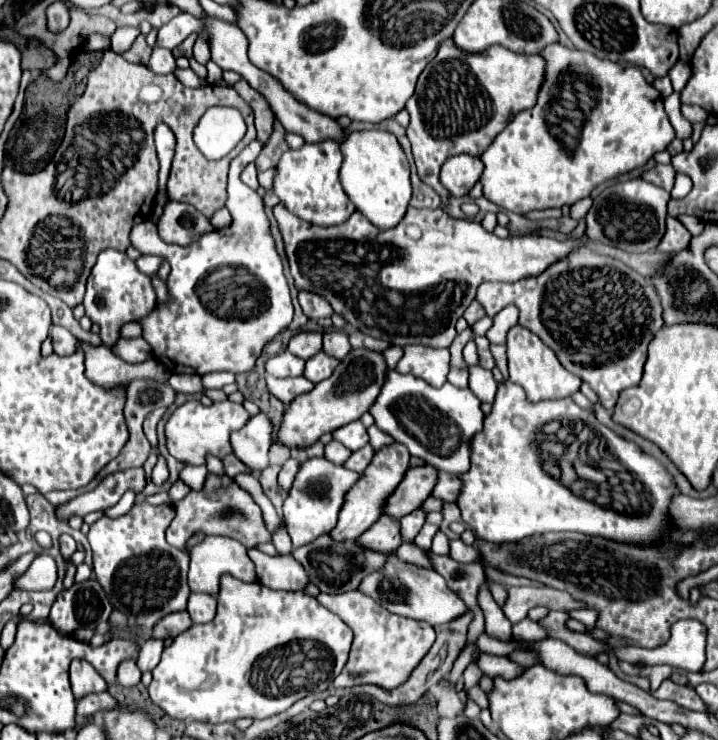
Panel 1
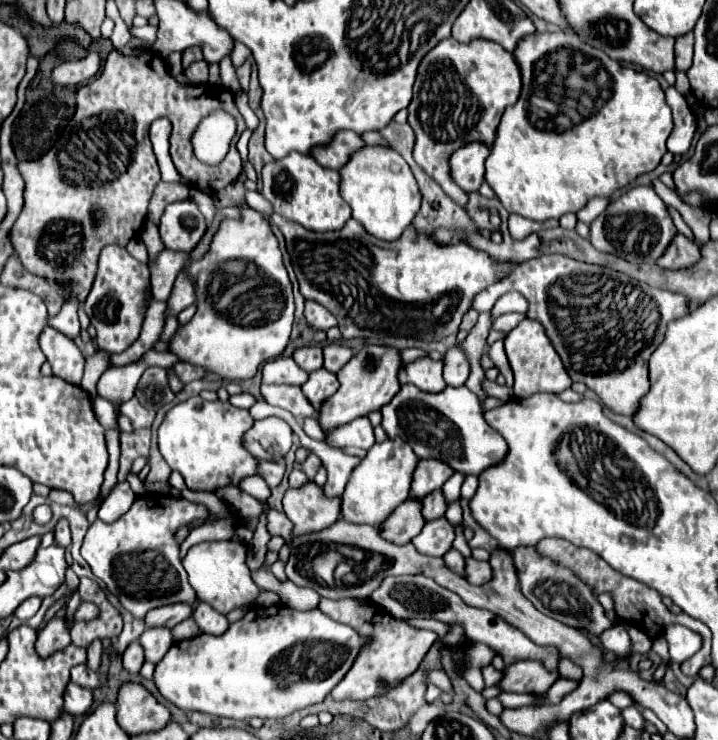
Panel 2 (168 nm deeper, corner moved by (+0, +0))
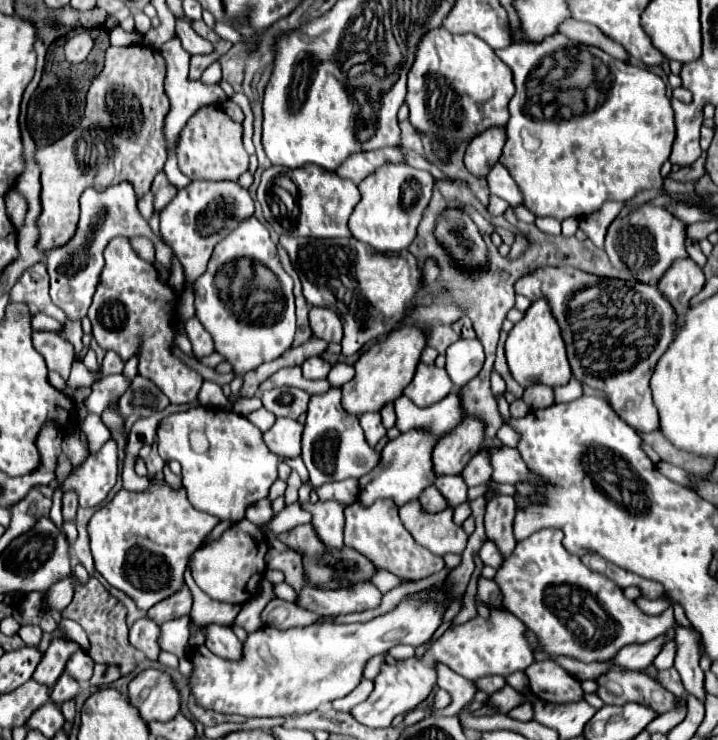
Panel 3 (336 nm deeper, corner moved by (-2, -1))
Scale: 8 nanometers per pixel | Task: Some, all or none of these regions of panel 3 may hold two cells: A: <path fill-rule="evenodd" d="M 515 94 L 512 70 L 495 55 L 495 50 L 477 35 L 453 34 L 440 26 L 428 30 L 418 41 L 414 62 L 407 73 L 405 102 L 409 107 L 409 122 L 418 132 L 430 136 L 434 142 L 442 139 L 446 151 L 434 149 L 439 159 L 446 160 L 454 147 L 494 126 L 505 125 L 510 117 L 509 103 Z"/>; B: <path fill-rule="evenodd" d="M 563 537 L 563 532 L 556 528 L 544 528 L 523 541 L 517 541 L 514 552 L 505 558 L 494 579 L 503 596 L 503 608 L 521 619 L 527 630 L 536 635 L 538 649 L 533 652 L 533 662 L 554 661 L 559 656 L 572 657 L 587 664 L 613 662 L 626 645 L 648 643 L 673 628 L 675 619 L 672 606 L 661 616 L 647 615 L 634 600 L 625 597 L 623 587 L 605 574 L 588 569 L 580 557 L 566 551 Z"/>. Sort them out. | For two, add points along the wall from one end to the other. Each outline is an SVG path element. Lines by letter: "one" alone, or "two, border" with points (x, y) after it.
A: one
B: one

